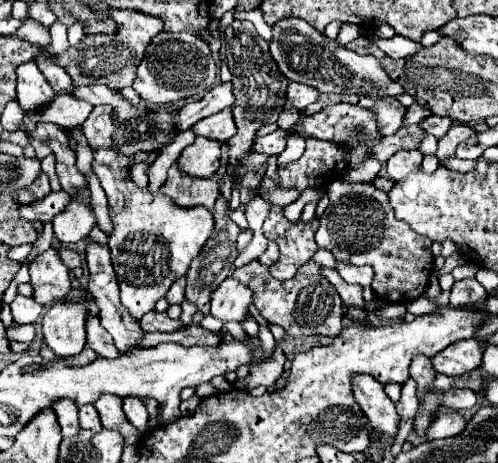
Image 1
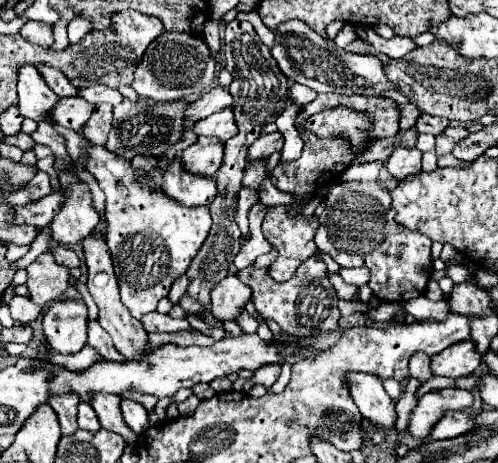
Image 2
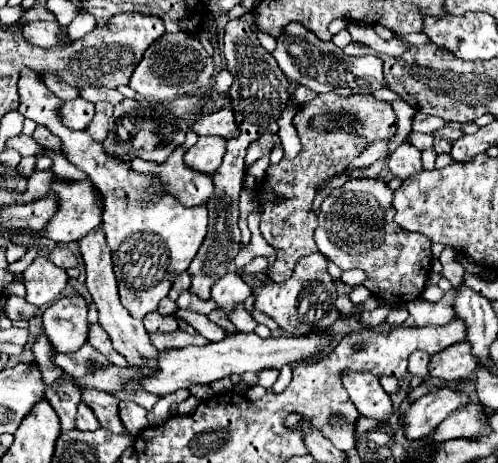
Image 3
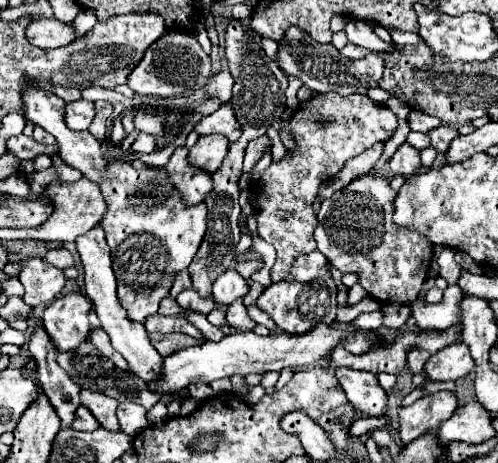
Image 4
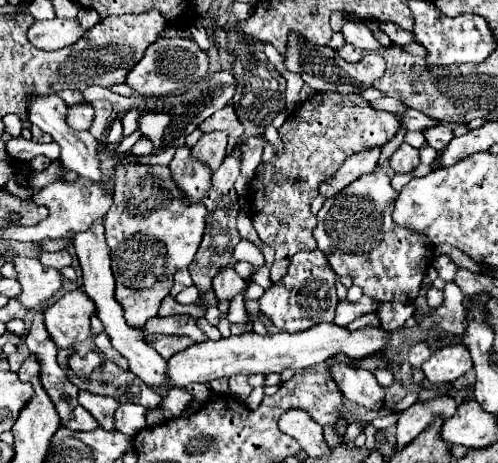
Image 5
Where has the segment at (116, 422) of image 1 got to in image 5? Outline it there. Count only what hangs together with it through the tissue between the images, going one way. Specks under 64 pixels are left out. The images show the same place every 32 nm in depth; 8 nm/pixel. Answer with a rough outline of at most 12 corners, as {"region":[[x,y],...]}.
{"region":[[78,392],[86,408],[104,430],[112,430],[118,400]]}

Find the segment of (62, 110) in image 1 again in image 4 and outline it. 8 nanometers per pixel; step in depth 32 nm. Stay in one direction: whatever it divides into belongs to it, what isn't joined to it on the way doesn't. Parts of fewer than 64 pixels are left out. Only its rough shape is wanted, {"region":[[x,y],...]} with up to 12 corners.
{"region":[[88,100],[66,104],[66,124],[72,130],[88,130],[94,104]]}

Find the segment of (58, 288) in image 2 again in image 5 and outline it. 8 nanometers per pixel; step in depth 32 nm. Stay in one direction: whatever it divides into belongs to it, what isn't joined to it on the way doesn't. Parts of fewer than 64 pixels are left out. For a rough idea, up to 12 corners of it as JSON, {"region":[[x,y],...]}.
{"region":[[4,250],[14,262],[22,294],[16,300],[34,310],[62,286],[58,270],[38,258]]}

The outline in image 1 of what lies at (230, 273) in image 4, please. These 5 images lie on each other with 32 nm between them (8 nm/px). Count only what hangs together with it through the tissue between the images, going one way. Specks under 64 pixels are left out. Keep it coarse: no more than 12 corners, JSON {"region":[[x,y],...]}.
{"region":[[228,276],[214,292],[210,314],[220,322],[248,316],[252,290]]}

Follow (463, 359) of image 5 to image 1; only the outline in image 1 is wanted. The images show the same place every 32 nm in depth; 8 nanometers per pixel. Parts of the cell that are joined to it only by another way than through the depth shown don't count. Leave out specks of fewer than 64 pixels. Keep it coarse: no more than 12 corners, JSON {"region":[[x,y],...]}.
{"region":[[476,338],[460,340],[432,358],[438,374],[462,376],[482,364]]}

